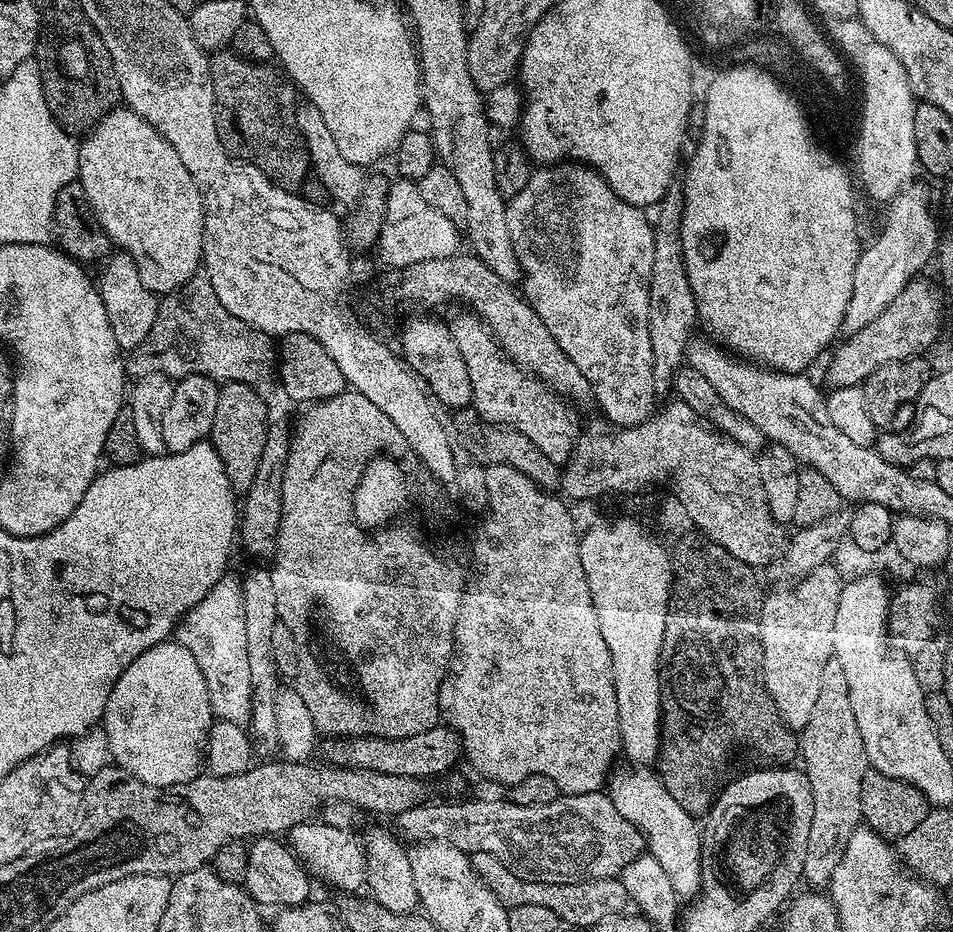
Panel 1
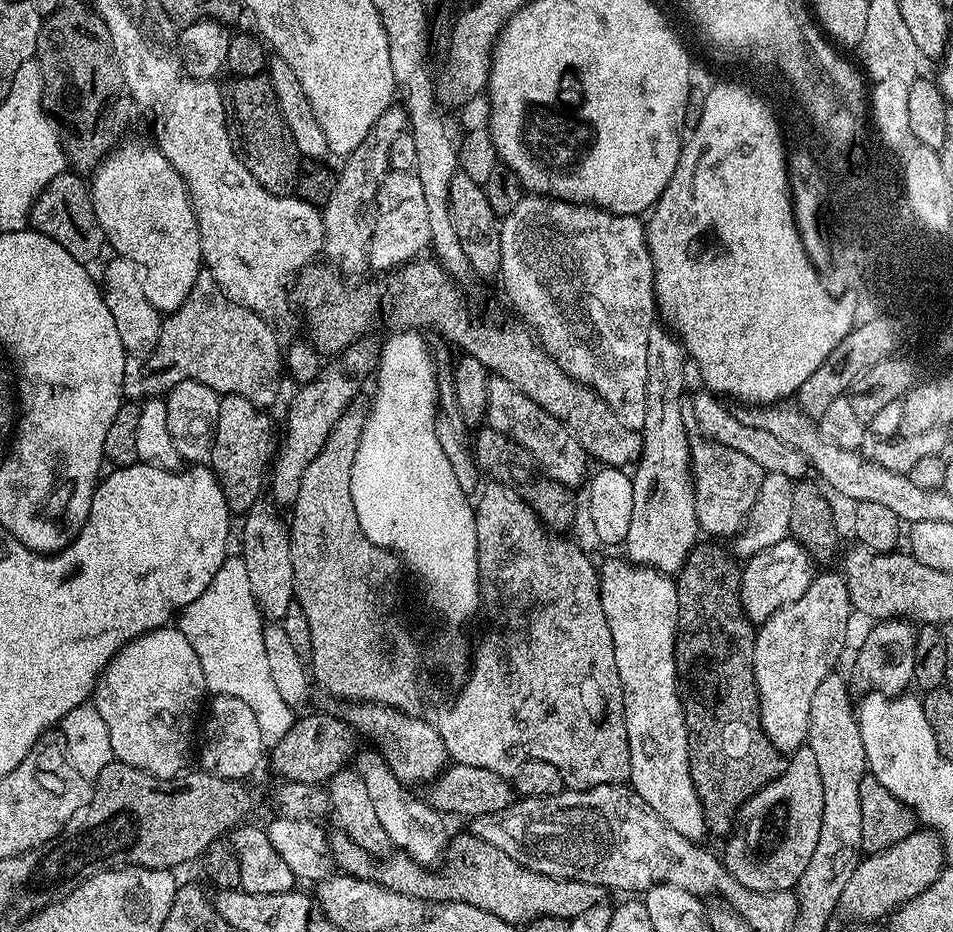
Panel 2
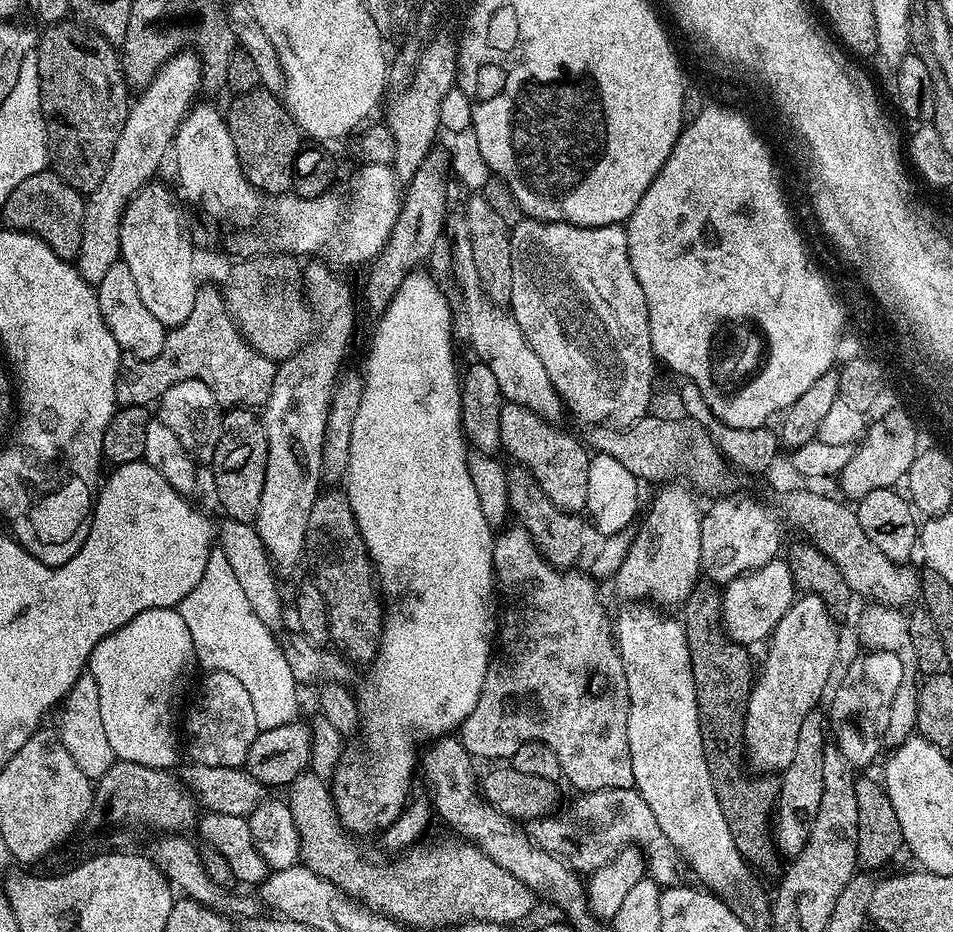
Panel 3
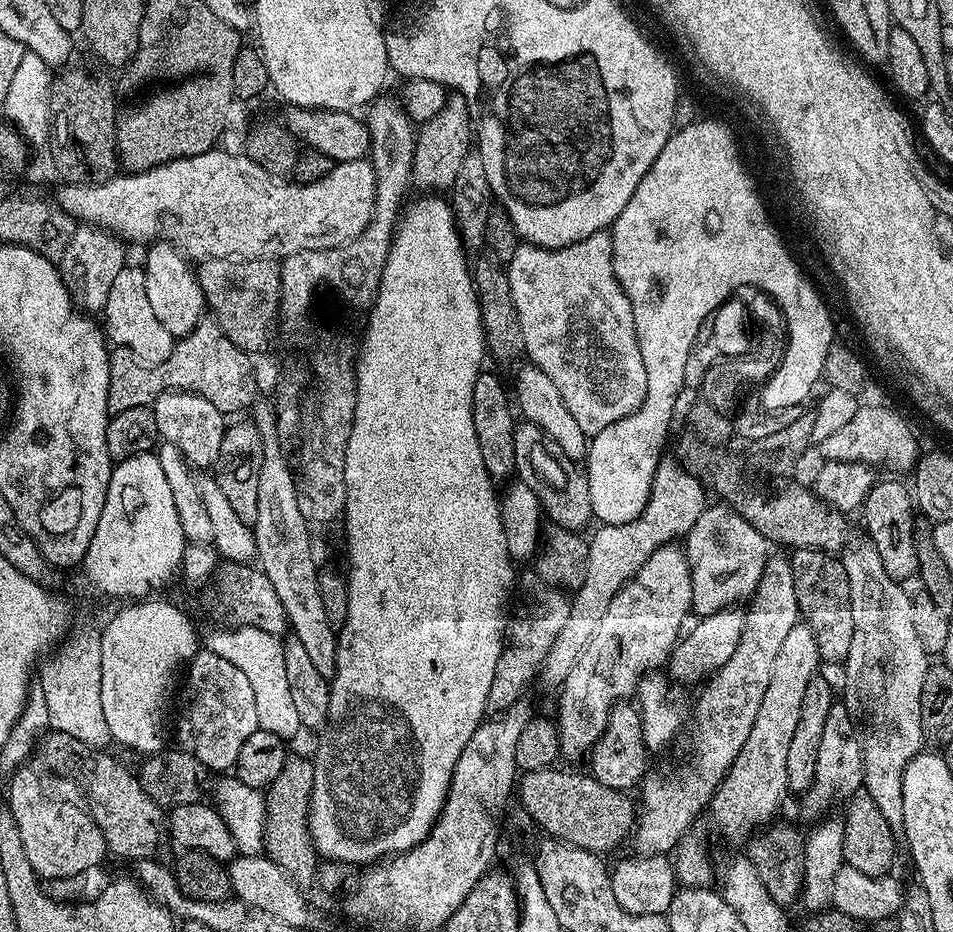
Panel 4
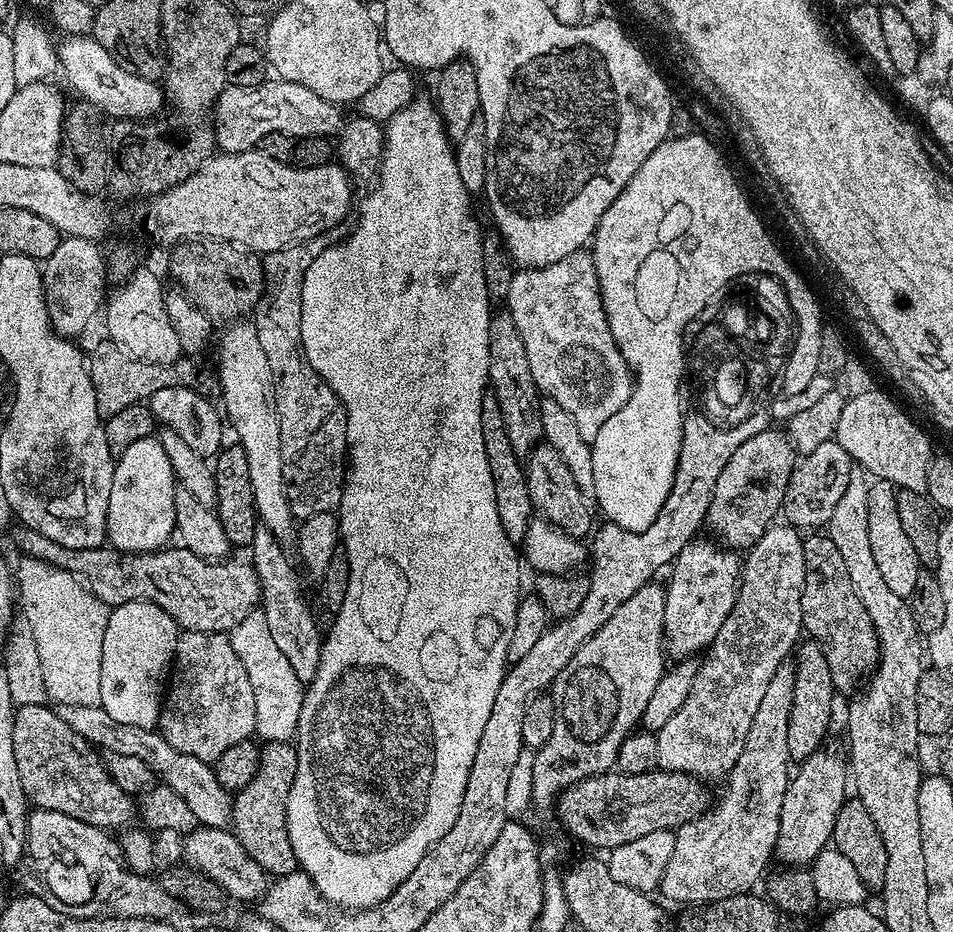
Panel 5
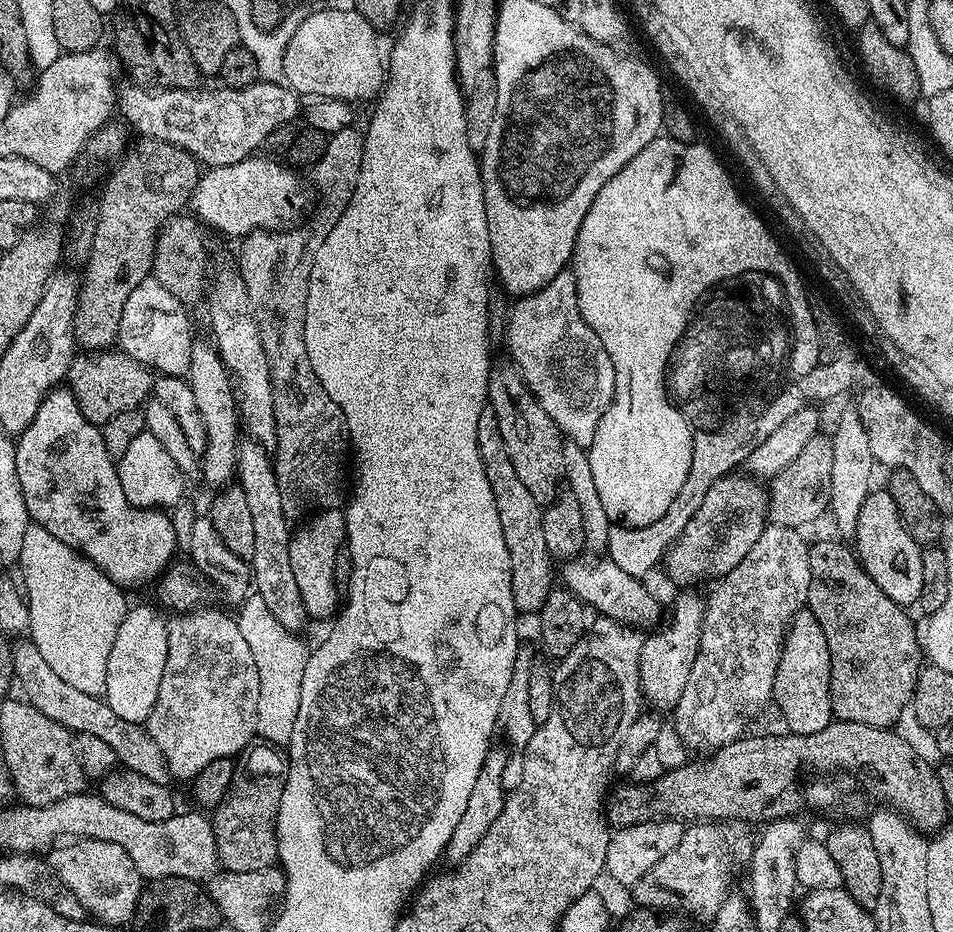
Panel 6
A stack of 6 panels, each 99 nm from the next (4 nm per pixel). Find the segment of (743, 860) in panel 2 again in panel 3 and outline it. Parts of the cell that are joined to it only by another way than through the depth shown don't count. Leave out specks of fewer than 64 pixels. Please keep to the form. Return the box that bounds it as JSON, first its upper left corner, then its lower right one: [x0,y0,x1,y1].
[774,711,826,858]

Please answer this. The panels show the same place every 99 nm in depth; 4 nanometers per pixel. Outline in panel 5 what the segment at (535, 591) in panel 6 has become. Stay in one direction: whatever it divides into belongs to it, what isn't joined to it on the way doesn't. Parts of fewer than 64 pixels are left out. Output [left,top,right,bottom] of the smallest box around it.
[482,394,534,542]

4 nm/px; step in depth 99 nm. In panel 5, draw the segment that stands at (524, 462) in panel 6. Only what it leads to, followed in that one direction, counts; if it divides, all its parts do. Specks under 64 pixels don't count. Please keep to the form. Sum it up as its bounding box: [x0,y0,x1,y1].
[488,310,544,457]

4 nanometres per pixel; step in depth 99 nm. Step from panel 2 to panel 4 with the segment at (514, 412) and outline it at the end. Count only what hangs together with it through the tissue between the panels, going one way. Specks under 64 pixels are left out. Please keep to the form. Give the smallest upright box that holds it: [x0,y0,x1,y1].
[514,423,594,532]

